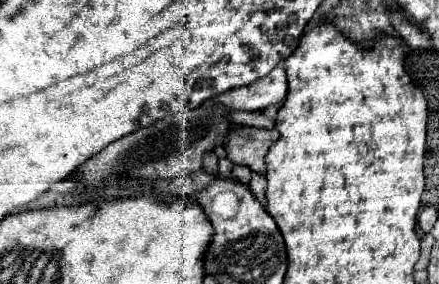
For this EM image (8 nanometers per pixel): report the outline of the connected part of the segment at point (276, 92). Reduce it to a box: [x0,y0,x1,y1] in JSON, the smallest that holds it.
[212,63,288,111]

